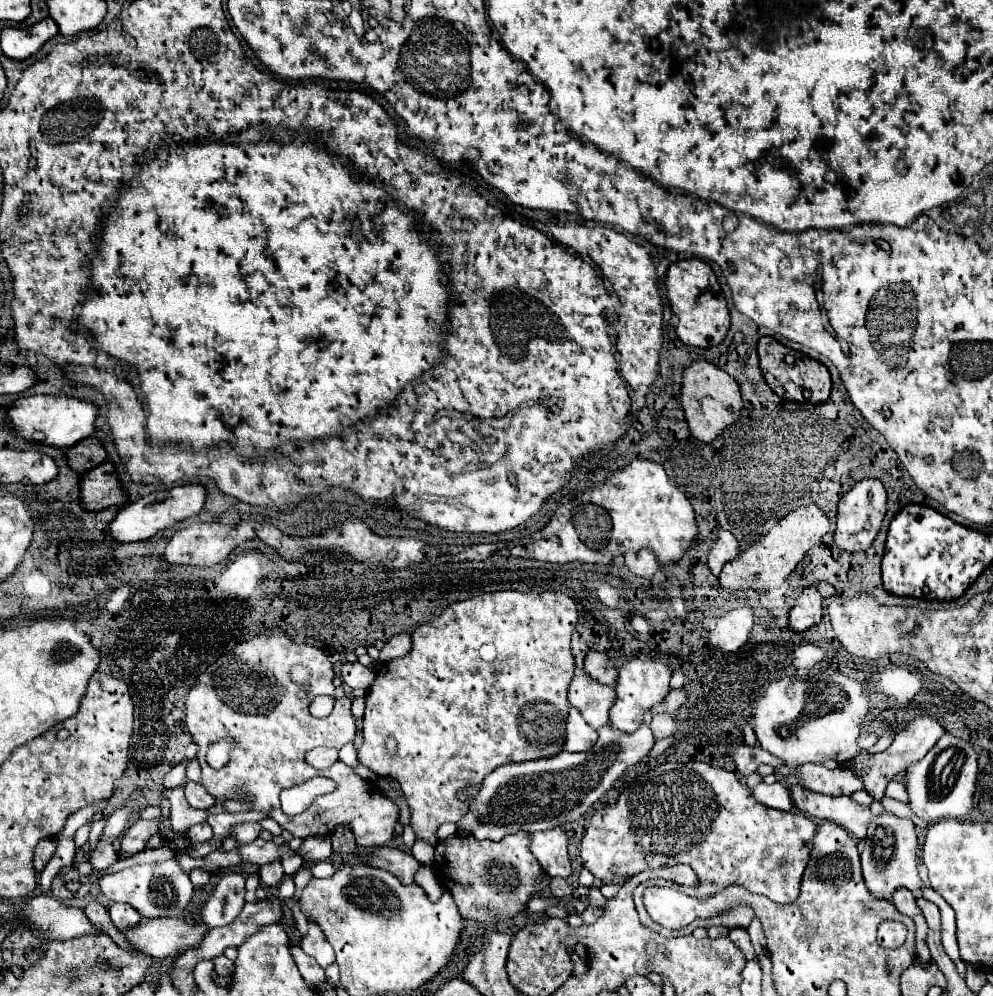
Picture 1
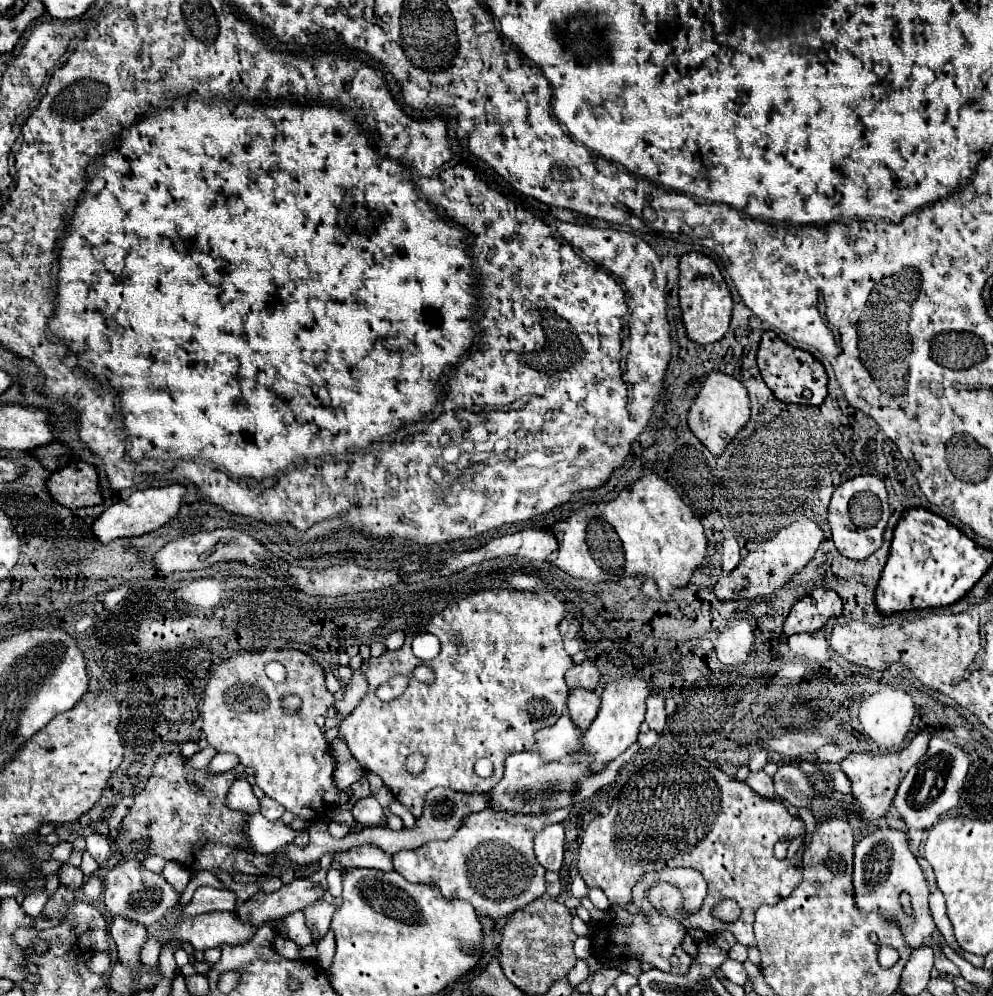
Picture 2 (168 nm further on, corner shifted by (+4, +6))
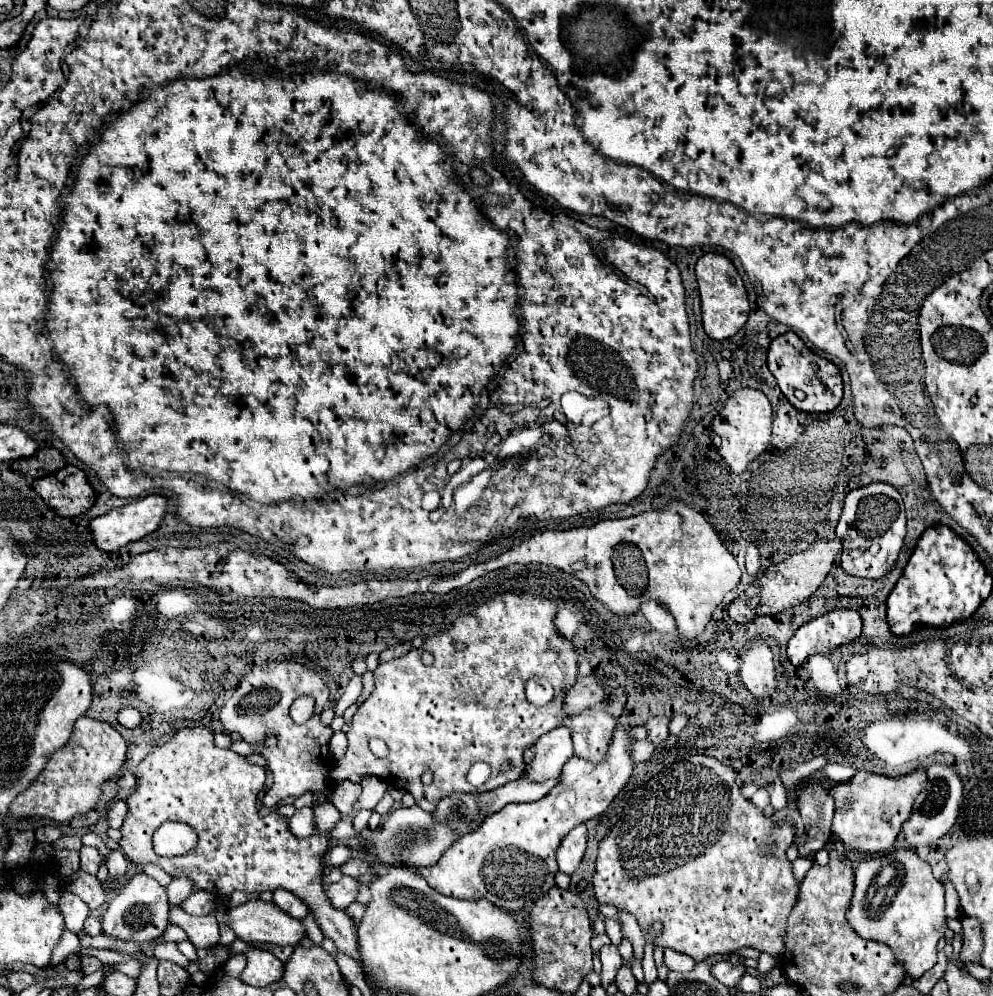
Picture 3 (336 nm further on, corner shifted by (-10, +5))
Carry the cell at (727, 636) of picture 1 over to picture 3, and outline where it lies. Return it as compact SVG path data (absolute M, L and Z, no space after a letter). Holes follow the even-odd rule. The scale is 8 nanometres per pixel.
M756 641L742 655L742 683L756 699L770 699L776 693L776 665L766 643Z

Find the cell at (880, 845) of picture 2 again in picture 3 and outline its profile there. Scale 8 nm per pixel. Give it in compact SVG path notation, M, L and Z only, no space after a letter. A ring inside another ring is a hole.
M900 849L894 853L882 855L878 859L862 861L854 869L854 895L852 895L850 911L846 911L846 919L850 921L850 925L862 939L880 941L892 947L894 957L902 963L906 975L912 979L920 979L926 973L926 969L934 967L936 945L948 929L944 909L945 889L941 882L932 875L930 865L924 859L920 859L914 851Z

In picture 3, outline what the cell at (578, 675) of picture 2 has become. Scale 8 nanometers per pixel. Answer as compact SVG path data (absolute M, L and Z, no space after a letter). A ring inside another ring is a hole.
M594 675L578 677L576 683L566 691L566 699L564 699L566 717L578 715L584 709L590 709L602 703L602 699L604 699L604 689L598 685Z

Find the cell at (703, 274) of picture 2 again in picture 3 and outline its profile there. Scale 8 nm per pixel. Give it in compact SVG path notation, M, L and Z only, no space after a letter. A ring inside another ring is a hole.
M706 253L696 263L696 277L700 285L700 299L702 299L702 321L708 337L722 341L736 335L748 319L750 301L742 277L738 275L734 263L726 255Z

